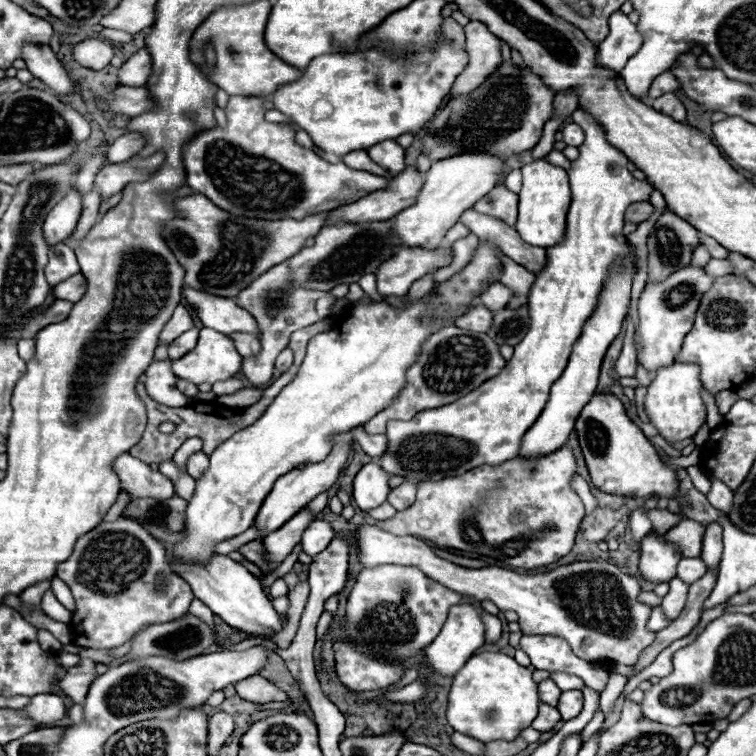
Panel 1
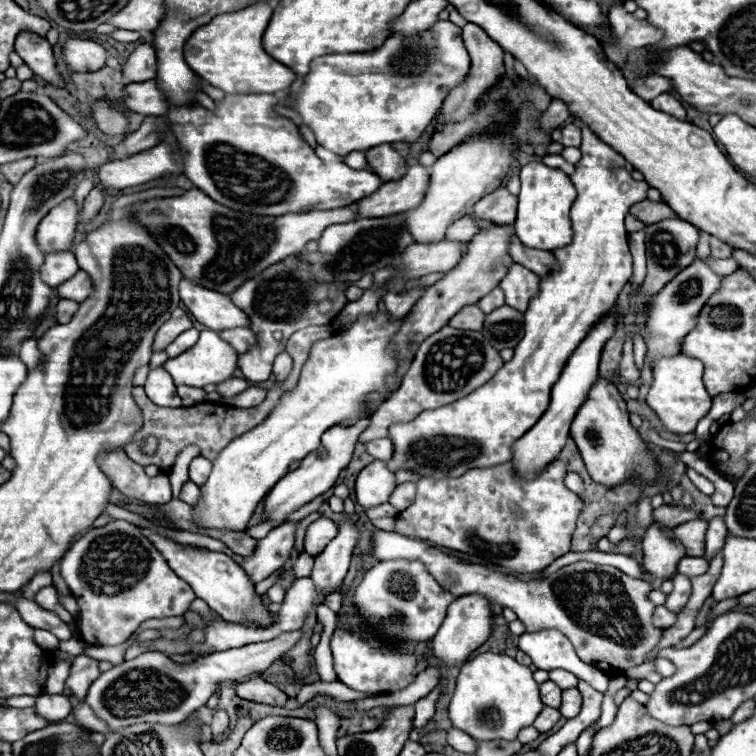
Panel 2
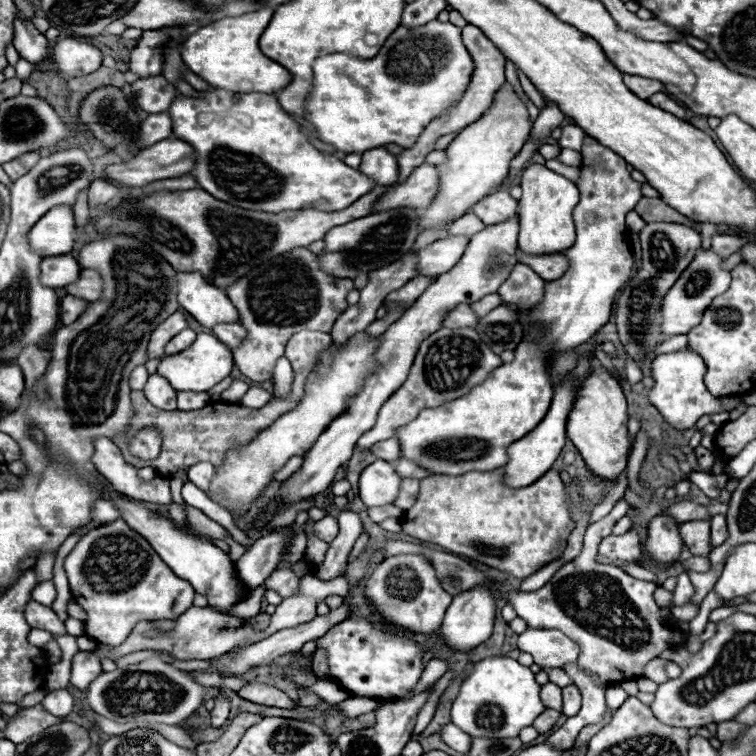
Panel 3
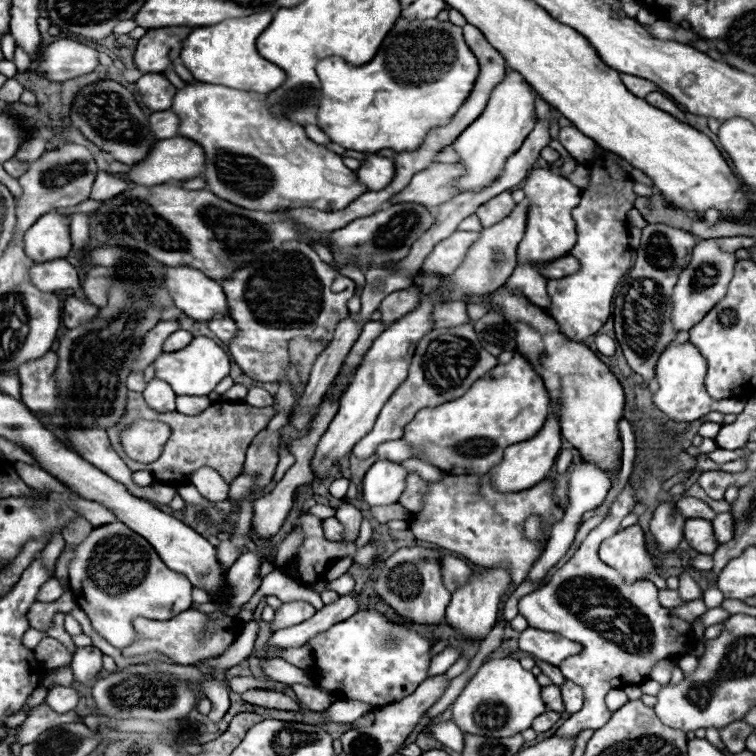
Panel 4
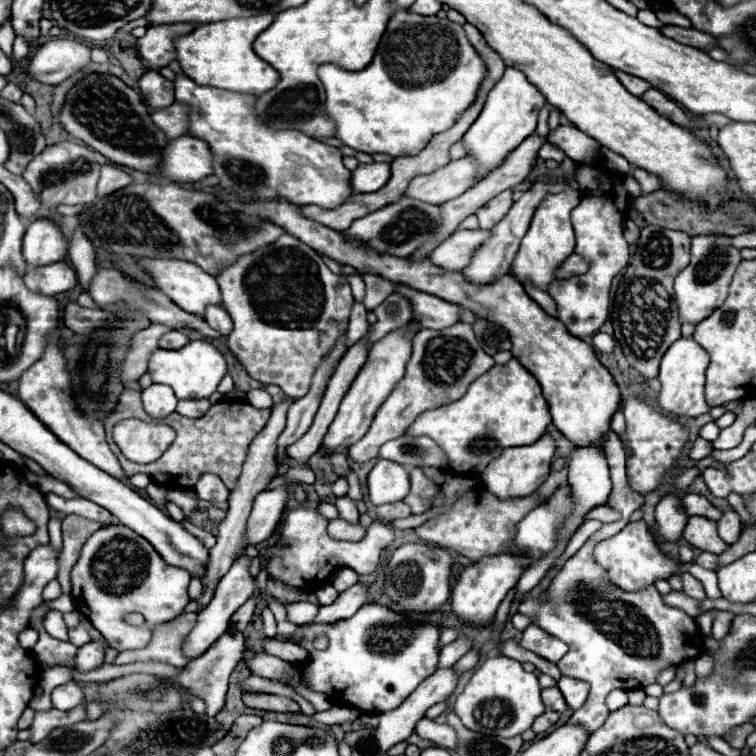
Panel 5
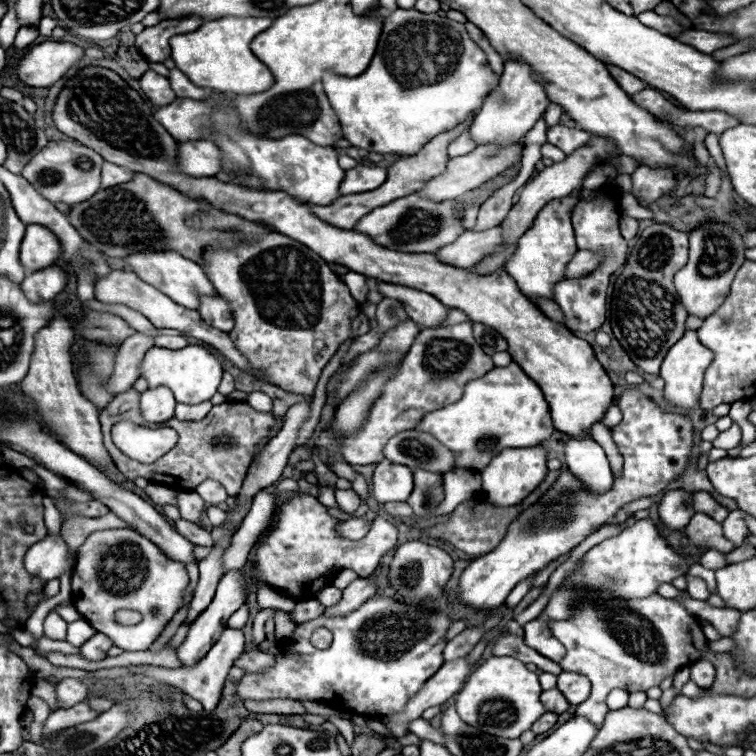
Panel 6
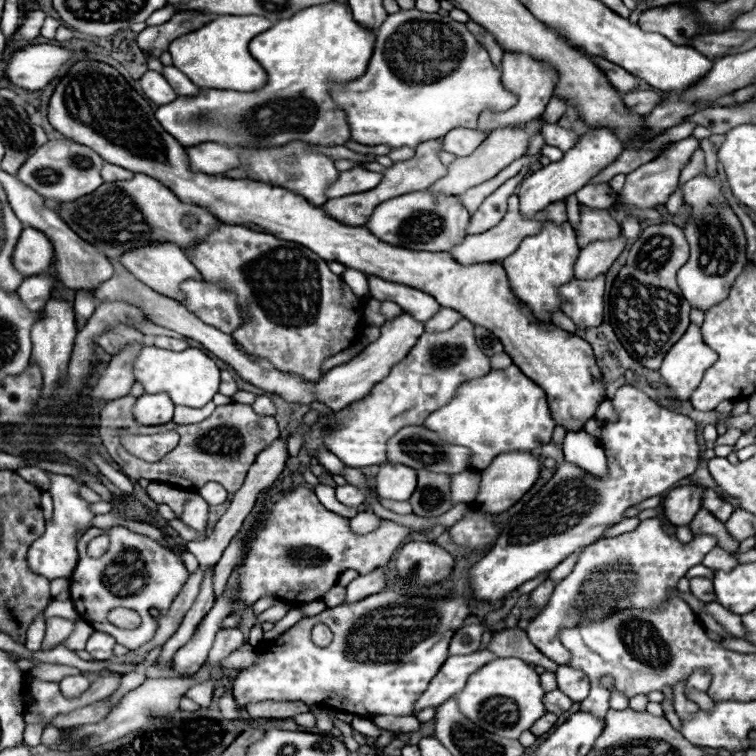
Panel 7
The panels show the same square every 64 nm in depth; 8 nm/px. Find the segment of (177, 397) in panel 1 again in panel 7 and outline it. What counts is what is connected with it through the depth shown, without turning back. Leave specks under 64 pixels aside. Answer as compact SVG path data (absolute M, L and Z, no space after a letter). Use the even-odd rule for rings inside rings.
M142 394L134 404L134 418L140 424L166 424L172 420L174 404L168 394Z

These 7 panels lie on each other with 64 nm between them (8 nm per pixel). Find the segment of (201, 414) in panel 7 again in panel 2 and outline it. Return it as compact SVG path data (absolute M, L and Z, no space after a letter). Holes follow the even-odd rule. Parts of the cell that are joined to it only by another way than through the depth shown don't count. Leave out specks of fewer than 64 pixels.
M180 386L180 388L178 388L178 396L182 398L182 406L184 406L184 408L190 408L190 406L196 406L196 404L206 402L206 392L200 390L200 388Z

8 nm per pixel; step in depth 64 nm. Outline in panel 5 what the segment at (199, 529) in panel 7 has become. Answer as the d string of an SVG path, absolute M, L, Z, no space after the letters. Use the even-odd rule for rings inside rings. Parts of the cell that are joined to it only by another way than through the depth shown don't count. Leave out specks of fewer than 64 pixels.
M170 490L168 500L176 502L182 508L184 516L190 516L196 510L196 504L198 504L198 496L190 494L190 492L184 492L184 490Z

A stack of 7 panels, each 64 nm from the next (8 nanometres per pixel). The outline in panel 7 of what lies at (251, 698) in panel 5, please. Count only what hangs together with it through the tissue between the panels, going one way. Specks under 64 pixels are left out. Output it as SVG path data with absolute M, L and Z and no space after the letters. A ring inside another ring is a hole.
M258 702L258 704L248 704L246 706L248 714L252 718L292 718L296 714L310 712L310 706L304 702Z

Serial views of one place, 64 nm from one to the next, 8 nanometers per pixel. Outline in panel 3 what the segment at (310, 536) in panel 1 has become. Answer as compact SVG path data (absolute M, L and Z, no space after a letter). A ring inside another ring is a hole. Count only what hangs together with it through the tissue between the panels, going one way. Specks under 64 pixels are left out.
M326 516L316 522L316 536L324 542L332 542L338 536L338 520L332 516Z

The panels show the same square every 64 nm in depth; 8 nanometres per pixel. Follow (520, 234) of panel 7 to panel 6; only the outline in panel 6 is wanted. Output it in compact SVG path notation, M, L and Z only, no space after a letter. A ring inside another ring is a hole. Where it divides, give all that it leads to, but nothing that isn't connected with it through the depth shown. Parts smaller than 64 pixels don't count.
M490 228L484 232L470 232L466 230L464 234L460 234L460 238L444 248L440 248L436 254L440 256L440 260L458 266L458 268L472 268L472 264L476 264L476 260L480 260L480 256L488 256L488 252L498 252L502 248L504 236L502 236L502 228Z

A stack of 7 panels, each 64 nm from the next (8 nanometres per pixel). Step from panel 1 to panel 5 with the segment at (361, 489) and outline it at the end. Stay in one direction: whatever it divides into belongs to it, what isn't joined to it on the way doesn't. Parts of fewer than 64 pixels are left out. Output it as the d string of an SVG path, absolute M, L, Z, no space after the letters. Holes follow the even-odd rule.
M380 460L370 476L368 476L368 494L370 500L380 506L380 504L390 504L390 502L400 502L408 494L410 472L406 466L400 466L390 460Z

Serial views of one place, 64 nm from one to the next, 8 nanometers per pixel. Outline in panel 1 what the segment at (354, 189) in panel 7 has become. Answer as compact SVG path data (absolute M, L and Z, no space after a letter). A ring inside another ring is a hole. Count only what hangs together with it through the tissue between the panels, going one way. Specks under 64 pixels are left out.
M384 140L384 142L368 148L368 154L390 176L398 176L406 168L406 164L404 164L404 148L398 146L396 140Z

